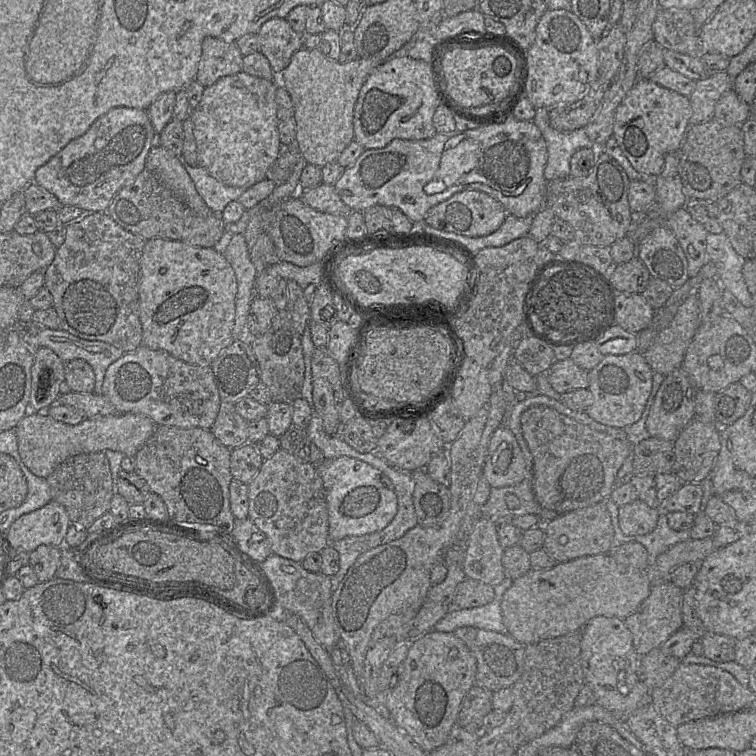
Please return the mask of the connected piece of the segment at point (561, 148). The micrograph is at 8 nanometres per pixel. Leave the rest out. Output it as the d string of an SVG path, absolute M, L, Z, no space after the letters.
M537 108L532 121L541 131L546 143L544 178L547 182L570 176L570 159L577 150L596 148L584 128L565 132L554 129L549 122L548 108Z

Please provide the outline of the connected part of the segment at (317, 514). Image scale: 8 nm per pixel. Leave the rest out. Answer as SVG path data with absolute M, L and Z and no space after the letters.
M279 449L271 458L264 460L259 472L247 485L248 518L267 536L272 553L302 562L309 554L320 553L330 544L326 492L316 465L299 461L291 453Z

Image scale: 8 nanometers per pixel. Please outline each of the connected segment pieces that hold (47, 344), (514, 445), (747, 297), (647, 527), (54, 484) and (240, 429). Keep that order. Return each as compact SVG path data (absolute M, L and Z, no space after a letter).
M44 328L35 335L21 335L22 341L32 350L50 348L64 362L75 359L86 361L95 373L94 392L102 395L104 376L110 364L124 352L103 341L89 341L73 336L64 330Z
M506 425L499 426L491 436L482 476L492 488L501 488L516 485L522 482L528 475L527 461L513 432Z
M708 234L706 238L707 261L717 268L717 277L722 287L732 293L747 308L752 306L752 298L743 278L745 259L732 247L728 237Z
M640 499L619 507L618 521L621 531L628 536L651 533L658 522L660 509L651 508Z
M103 451L68 458L59 464L46 480L51 500L65 507L72 524L88 529L96 519L109 512L115 494L115 483L111 476L109 461Z
M221 402L218 415L210 430L230 449L248 442L248 421L236 411L234 403Z

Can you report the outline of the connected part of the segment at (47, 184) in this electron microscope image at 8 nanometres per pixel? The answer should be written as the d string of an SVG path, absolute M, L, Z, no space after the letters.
M124 106L112 108L97 118L83 135L70 141L40 166L35 172L34 183L54 194L64 206L78 206L84 212L106 212L117 192L132 183L145 169L146 156L157 144L157 137L146 110Z

